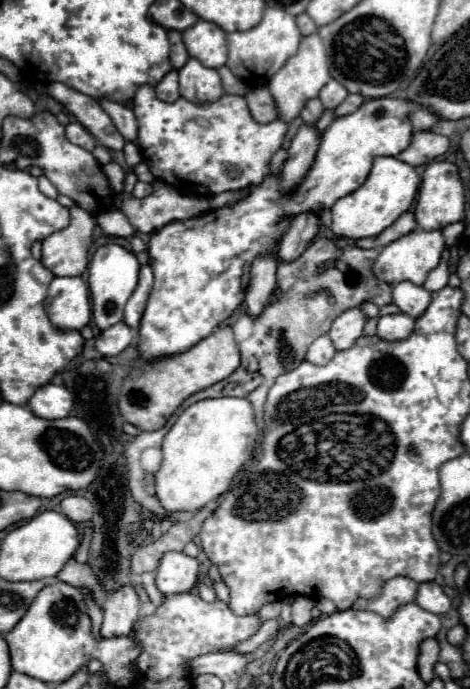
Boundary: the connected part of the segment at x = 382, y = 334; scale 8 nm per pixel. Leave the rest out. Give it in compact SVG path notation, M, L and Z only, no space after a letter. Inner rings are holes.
M387 314L377 318L377 336L383 340L403 340L413 332L415 320L407 314Z

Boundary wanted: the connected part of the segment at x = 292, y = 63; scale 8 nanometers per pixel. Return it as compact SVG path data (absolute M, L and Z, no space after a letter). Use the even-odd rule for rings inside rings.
M319 34L303 36L297 54L293 54L293 58L289 58L285 62L285 66L277 74L273 74L273 78L267 84L277 102L279 118L285 122L291 122L293 118L297 118L301 114L301 108L305 106L305 102L315 98L319 94L319 90L325 86L325 82L329 82L329 78L331 78L329 64L327 64L327 54L325 54L321 36Z

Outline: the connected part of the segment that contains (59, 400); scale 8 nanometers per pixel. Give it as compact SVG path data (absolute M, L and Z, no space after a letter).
M45 384L33 394L33 398L29 400L29 408L39 418L47 418L47 420L65 418L73 408L73 394L65 386Z

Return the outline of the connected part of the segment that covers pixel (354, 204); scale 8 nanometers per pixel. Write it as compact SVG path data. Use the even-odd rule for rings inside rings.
M393 156L375 158L373 168L371 168L365 184L333 204L333 208L331 208L333 234L339 238L353 238L353 240L381 234L403 212L407 212L411 208L415 194L417 194L417 188L419 188L419 176L417 176L413 166L401 162Z

